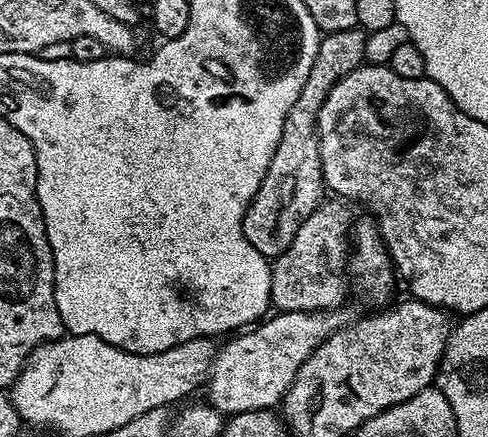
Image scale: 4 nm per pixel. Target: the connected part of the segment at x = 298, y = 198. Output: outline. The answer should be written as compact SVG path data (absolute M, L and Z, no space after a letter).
M360 27L327 33L321 38L307 83L303 83L299 99L295 99L295 103L291 103L291 111L287 111L279 147L275 155L271 155L271 167L267 167L267 175L263 175L263 183L243 219L243 235L247 235L247 243L251 243L251 247L264 257L272 259L283 255L283 251L291 247L291 239L295 239L299 227L303 227L303 219L307 219L307 215L311 215L311 211L315 211L326 196L317 134L319 111L331 87L365 61L366 40L367 34Z

